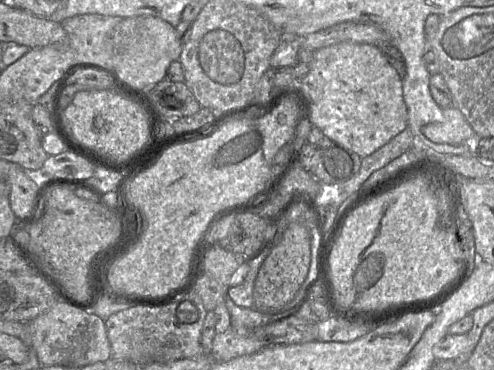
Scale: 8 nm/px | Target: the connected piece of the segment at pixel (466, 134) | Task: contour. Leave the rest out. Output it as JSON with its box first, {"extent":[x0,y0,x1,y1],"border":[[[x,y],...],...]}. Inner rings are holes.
{"extent":[423,107,477,143],"border":[[[456,107],[443,109],[443,121],[426,124],[423,134],[434,143],[472,143],[477,139],[475,131]]]}

